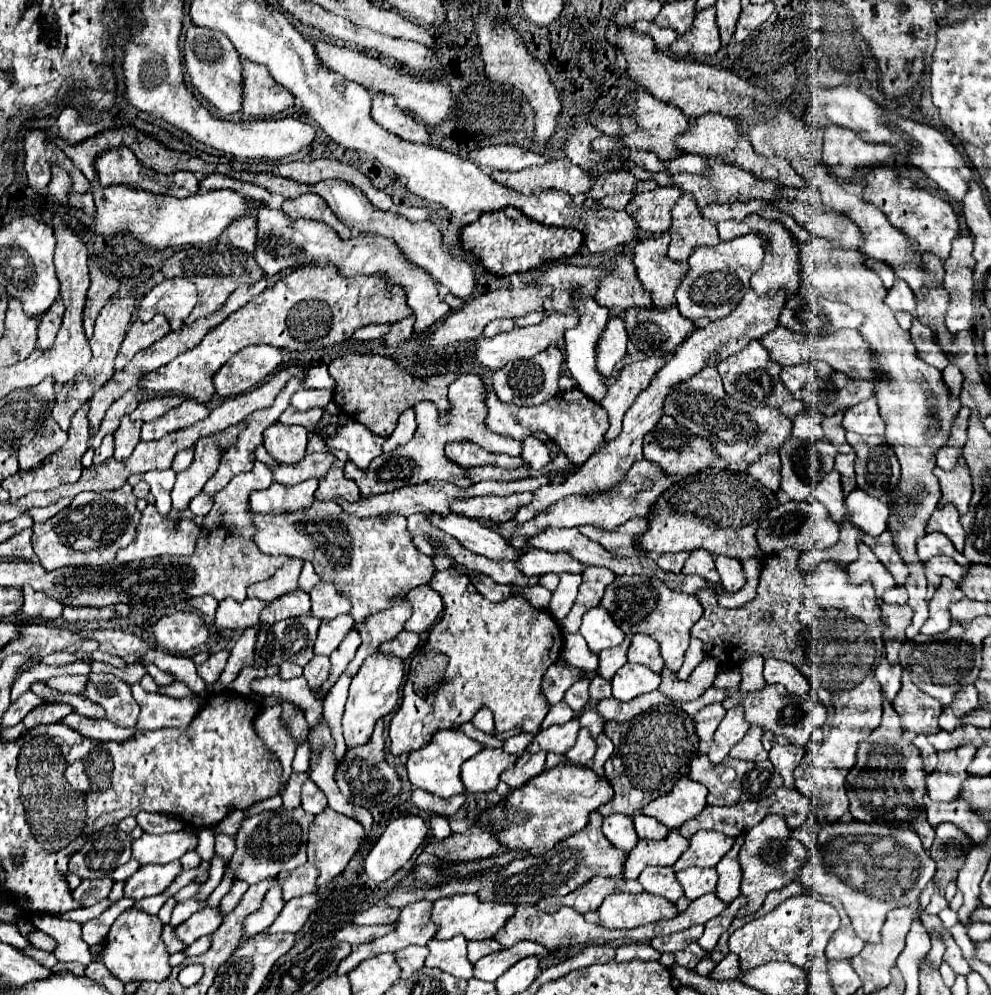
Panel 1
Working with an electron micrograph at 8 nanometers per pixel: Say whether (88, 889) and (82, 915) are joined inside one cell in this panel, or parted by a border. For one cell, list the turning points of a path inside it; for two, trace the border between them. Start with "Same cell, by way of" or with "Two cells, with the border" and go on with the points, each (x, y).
Two cells, with the border (82, 907), (94, 906), (97, 902), (100, 902), (101, 900), (108, 898)

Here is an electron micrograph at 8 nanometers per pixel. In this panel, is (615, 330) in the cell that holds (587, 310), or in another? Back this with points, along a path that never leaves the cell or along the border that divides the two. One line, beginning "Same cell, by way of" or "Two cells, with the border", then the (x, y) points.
Two cells, with the border (601, 374), (597, 370), (596, 365), (596, 347), (597, 342), (601, 337), (601, 334), (605, 331), (605, 326), (607, 325), (608, 319), (611, 316)

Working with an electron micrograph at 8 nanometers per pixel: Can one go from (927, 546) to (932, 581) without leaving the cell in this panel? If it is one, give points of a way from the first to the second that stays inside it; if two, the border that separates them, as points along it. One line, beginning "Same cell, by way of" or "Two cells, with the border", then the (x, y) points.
Two cells, with the border (924, 563), (933, 558), (933, 556), (945, 555), (966, 569)

